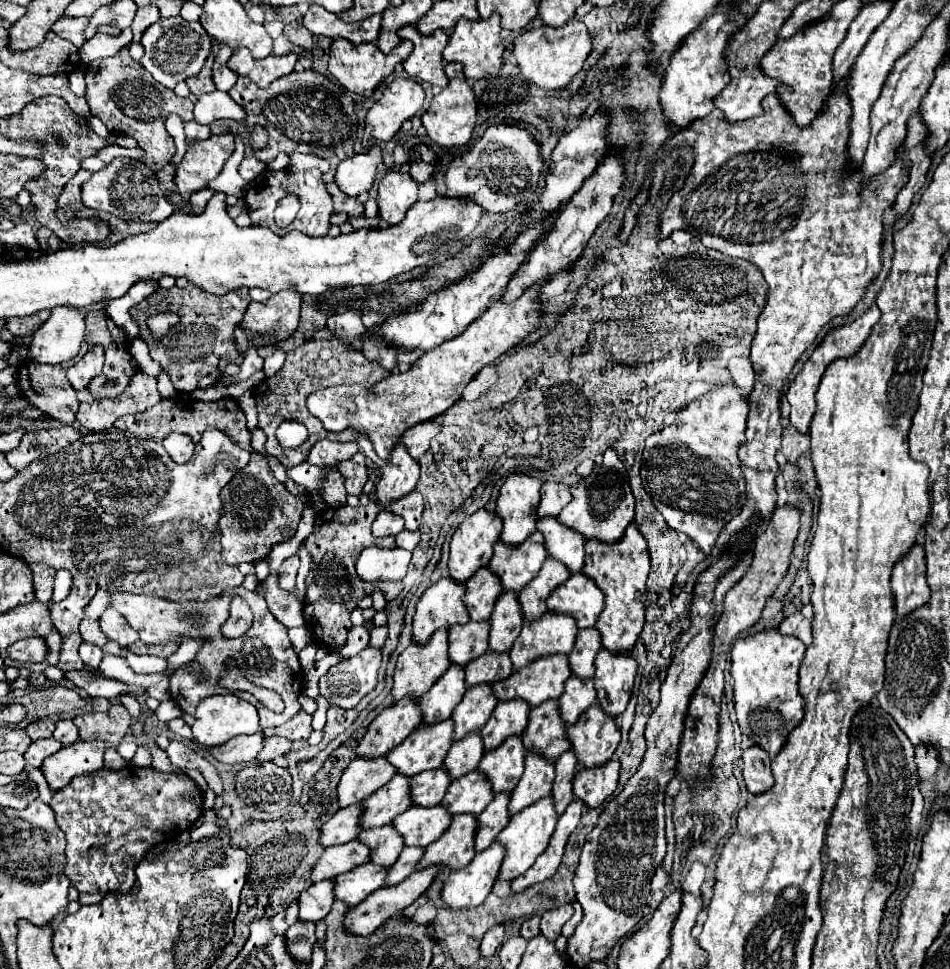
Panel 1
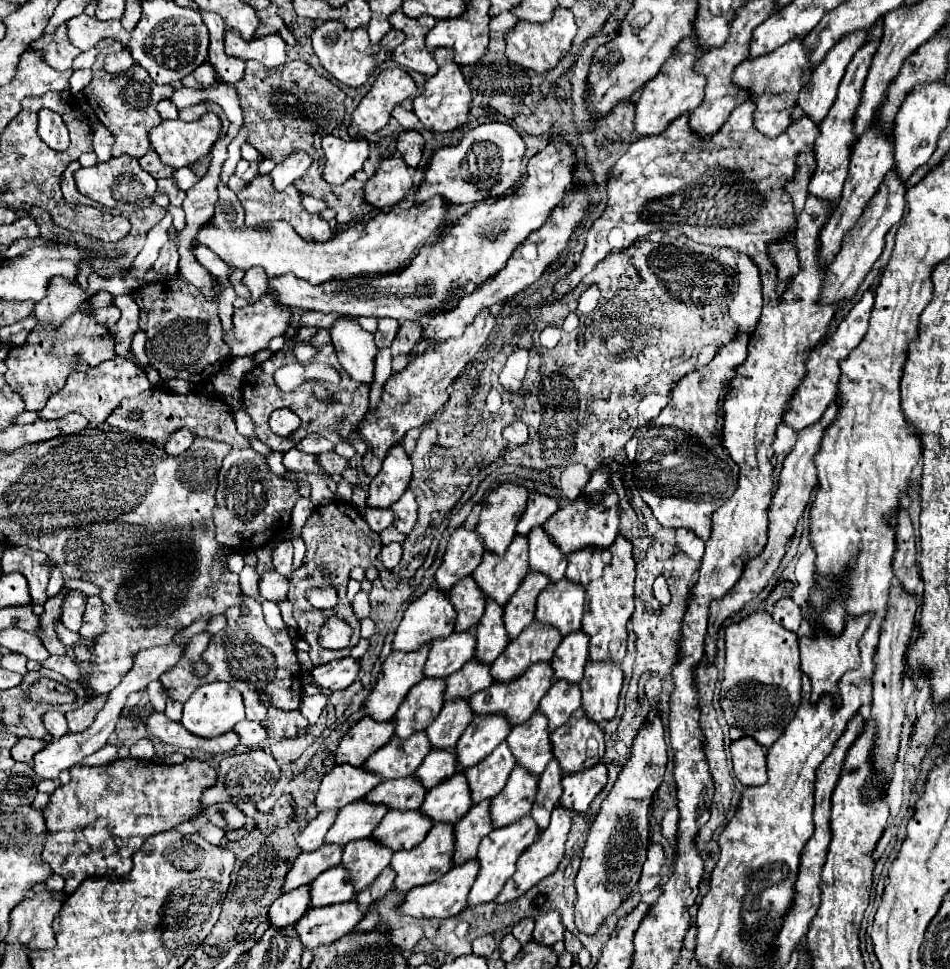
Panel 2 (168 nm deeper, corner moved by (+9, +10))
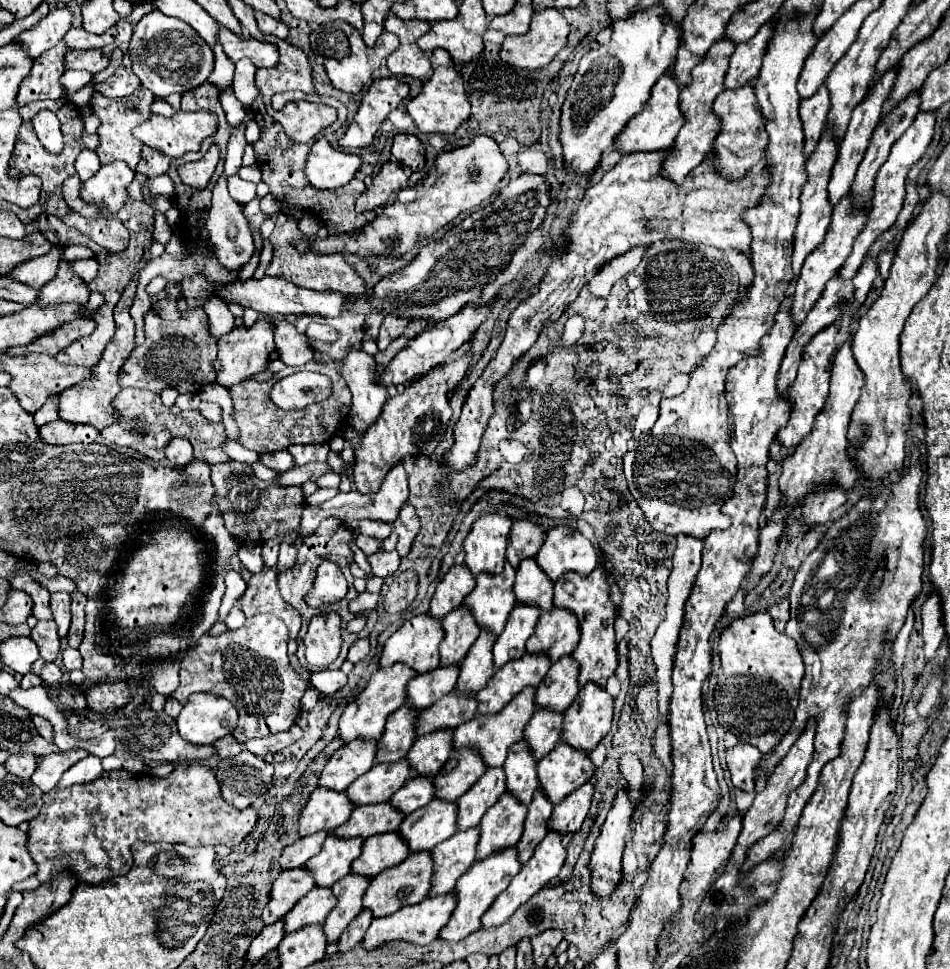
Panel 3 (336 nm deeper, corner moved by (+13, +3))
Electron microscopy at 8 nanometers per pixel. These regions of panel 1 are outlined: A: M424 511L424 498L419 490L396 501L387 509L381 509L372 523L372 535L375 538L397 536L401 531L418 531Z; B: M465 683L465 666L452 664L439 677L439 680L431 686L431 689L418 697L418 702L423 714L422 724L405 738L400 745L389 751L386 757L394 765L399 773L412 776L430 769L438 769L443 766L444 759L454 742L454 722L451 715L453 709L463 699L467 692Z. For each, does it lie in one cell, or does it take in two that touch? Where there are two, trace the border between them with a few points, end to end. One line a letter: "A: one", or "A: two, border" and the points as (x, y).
A: two, border (387, 510), (395, 512), (401, 518), (405, 529)
B: two, border (450, 717), (448, 716), (443, 720), (436, 720), (434, 722), (422, 723)

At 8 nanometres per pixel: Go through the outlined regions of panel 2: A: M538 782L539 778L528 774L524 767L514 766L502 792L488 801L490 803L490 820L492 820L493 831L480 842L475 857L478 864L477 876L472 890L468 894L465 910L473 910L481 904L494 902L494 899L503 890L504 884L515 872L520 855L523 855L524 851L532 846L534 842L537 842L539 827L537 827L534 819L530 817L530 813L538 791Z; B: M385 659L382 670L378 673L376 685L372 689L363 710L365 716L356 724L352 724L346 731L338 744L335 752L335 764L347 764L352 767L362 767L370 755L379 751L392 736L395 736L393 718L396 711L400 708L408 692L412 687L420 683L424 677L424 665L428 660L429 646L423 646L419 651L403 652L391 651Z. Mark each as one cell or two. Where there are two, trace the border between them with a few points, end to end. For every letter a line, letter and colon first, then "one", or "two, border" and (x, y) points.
A: two, border (529, 816), (523, 816), (509, 825), (493, 830)
B: two, border (365, 716), (369, 716), (376, 721), (392, 720)

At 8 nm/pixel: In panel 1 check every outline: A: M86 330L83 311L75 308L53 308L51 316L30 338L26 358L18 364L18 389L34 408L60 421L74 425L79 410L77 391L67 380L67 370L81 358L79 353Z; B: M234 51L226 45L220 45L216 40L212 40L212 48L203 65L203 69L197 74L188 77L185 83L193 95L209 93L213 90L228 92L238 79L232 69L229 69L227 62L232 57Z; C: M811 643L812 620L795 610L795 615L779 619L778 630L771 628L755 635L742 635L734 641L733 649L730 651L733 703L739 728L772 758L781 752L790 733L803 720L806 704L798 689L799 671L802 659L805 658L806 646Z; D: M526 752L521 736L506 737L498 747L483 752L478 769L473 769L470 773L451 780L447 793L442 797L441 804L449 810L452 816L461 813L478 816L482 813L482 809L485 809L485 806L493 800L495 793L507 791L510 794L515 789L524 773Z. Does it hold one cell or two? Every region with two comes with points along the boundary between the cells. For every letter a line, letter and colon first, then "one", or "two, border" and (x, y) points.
A: two, border (77, 355), (54, 364), (34, 363), (31, 360), (25, 359)
B: two, border (220, 45), (211, 66), (212, 83), (216, 89)
C: two, border (777, 630), (783, 634), (795, 636), (805, 646)
D: two, border (478, 770), (484, 774), (495, 792)

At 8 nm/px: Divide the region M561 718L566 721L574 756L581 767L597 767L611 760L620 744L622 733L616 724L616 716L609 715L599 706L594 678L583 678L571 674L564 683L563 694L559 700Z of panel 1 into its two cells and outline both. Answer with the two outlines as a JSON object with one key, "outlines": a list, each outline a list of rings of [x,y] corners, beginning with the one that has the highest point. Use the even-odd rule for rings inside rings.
{"outlines":[[[[571,674],[564,683],[559,700],[561,718],[566,724],[575,723],[589,706],[598,704],[594,678],[583,678]]],[[[595,704],[581,713],[575,723],[567,726],[567,737],[579,766],[597,767],[611,760],[622,733],[616,724],[616,716],[607,714]]]]}

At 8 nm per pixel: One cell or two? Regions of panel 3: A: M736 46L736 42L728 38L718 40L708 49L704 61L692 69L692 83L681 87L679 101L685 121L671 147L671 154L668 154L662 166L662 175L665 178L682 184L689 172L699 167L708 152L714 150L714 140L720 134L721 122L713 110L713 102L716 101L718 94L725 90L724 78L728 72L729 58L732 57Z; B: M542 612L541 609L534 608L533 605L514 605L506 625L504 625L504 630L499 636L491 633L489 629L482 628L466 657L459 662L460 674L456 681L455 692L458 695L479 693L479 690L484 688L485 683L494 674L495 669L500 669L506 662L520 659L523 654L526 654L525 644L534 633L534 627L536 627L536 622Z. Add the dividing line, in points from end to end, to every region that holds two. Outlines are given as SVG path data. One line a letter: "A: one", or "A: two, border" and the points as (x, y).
A: one
B: two, border (497, 636), (492, 647), (492, 664), (495, 668)

